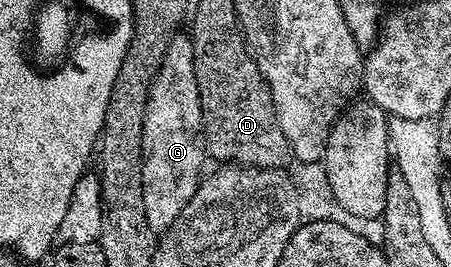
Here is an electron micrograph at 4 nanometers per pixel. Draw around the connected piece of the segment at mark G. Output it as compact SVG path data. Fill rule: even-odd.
M176 33L171 39L165 58L161 60L153 84L149 88L149 100L145 108L145 124L141 132L143 163L141 164L141 184L145 200L145 220L153 232L164 232L181 216L181 208L189 204L193 192L204 177L205 139L203 136L203 113L201 96L197 92L197 72L193 64L193 44L186 33Z

